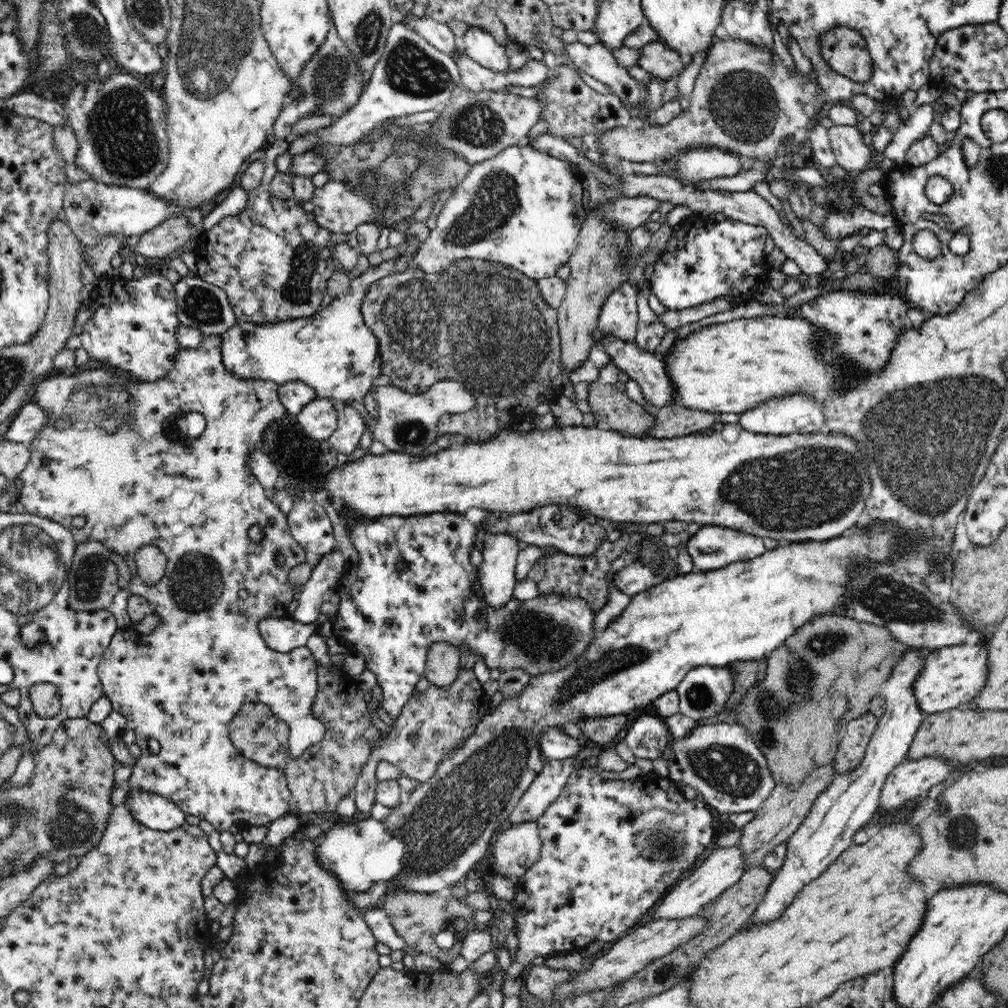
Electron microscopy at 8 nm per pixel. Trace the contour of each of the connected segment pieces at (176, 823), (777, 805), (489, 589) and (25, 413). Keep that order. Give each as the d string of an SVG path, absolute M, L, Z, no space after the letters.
M129 788L126 793L124 806L127 806L132 817L144 827L169 832L185 824L182 809L166 797L149 793L137 788Z
M831 762L829 765L824 765L817 768L817 771L810 773L810 776L807 776L807 779L804 779L800 786L793 791L788 789L786 785L775 785L770 796L764 800L762 807L756 810L754 819L739 829L741 836L736 846L744 857L745 872L750 868L762 866L763 858L768 853L773 852L776 846L785 843L790 839L790 836L793 836L798 826L802 825L810 813L816 796L822 792L822 788L826 788L830 784L835 775L836 771L834 771Z
M486 511L485 517L476 525L476 536L474 536L473 548L480 551L481 565L478 567L481 576L481 585L485 596L485 601L494 609L502 608L513 596L516 586L516 561L523 543L511 532L489 532L489 514Z
M28 402L14 417L14 422L3 434L5 440L30 443L50 420L50 411L44 411L37 403Z

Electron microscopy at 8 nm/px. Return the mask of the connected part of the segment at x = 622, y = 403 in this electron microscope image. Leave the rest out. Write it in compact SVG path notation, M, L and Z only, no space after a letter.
M600 379L590 382L586 400L595 418L608 422L614 431L630 437L644 437L648 428L654 426L655 418L615 384Z

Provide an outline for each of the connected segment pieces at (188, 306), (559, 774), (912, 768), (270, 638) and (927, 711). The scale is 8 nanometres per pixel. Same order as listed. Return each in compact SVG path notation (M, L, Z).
M196 275L182 277L175 284L178 318L183 326L201 330L205 336L222 335L236 323L236 315L222 288L206 282Z
M574 756L566 760L543 757L542 770L520 796L508 822L512 826L537 822L550 804L561 795L569 776L574 772L574 760Z
M934 757L905 760L886 777L880 794L882 809L892 811L940 784L952 771L961 768Z
M262 618L258 622L258 632L267 645L278 652L290 652L294 648L306 646L309 636L315 633L314 624L302 624L289 618Z
M979 642L974 646L964 643L942 647L926 655L922 670L914 680L912 693L918 709L924 716L928 716L970 705L984 684L986 684L986 648Z

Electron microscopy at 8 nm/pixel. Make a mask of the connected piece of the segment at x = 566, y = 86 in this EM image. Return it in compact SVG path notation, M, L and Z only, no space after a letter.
M558 65L554 70L549 71L548 76L552 78L539 96L547 98L548 108L542 117L550 122L549 133L556 137L578 138L588 134L600 137L602 133L613 130L614 128L636 129L640 122L635 122L622 101L614 93L600 94L592 89L584 80L578 76L576 71L567 65Z

